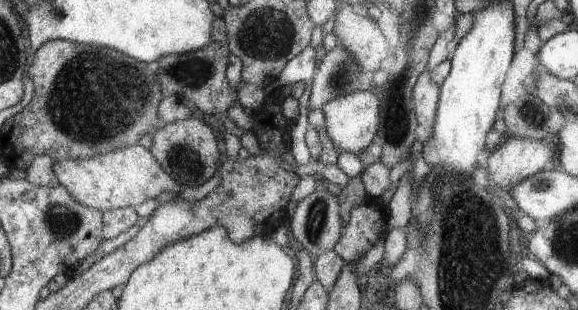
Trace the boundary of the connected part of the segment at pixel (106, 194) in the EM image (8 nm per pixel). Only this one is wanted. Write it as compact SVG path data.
M127 145L124 149L102 152L90 159L67 159L55 162L52 166L59 185L72 195L80 205L105 212L116 208L135 207L148 199L154 199L160 193L179 194L183 189L169 177L151 151L141 145Z

